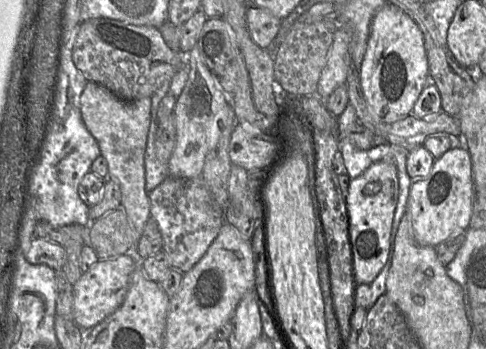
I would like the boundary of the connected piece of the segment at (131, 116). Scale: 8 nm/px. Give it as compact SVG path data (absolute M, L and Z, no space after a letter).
M95 82L86 84L80 98L80 110L83 122L88 131L98 142L101 155L105 158L109 168L109 178L115 181L121 191L121 207L127 214L134 232L134 249L143 233L144 227L151 217L149 192L146 189L145 152L148 133L151 124L151 98L141 98L134 101L125 101L116 96L106 87Z

